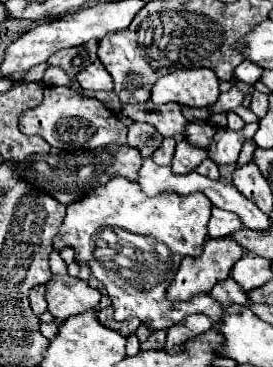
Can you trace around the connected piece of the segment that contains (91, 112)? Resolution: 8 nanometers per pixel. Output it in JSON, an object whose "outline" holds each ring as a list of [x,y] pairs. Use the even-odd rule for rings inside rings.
{"outline":[[[49,86],[45,88],[43,102],[37,108],[31,108],[21,114],[19,130],[23,134],[37,134],[47,144],[59,150],[93,150],[107,146],[109,142],[127,142],[127,128],[119,122],[117,114],[111,112],[97,98],[85,98],[75,94],[67,86]]]}

